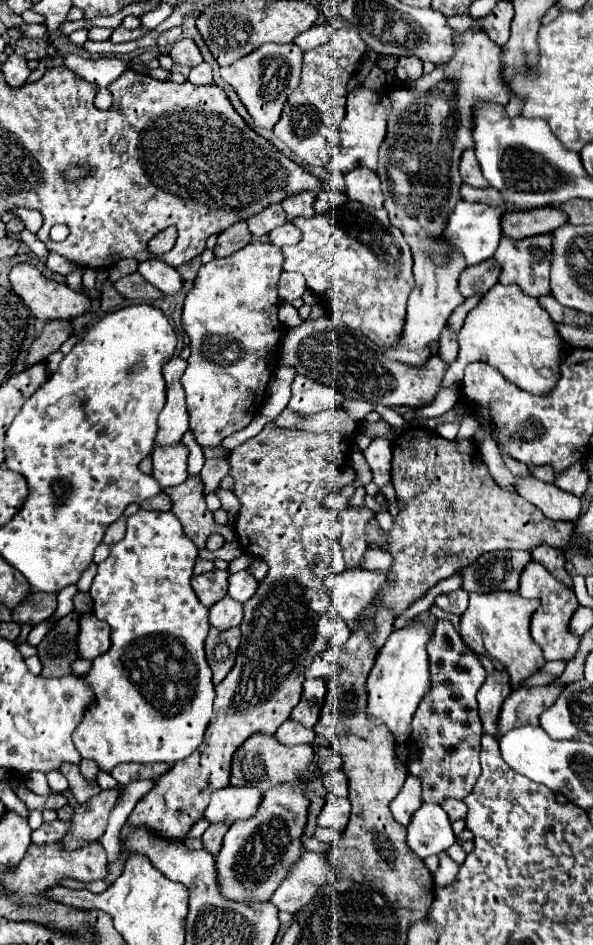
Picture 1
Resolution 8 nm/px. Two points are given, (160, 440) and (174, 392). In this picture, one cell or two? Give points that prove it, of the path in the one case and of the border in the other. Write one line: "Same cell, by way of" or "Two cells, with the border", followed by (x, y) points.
Same cell, by way of (162, 438), (168, 421)

